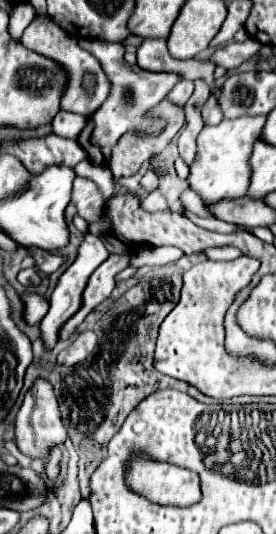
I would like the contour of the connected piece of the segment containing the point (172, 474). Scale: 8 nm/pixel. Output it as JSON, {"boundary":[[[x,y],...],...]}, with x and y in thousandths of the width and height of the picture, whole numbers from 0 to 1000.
{"boundary":[[[489,856],[482,863],[489,867],[467,871],[475,878],[460,886],[460,904],[496,923],[518,923],[540,938],[667,951],[728,934],[714,886],[605,867],[540,867],[518,856]]]}

